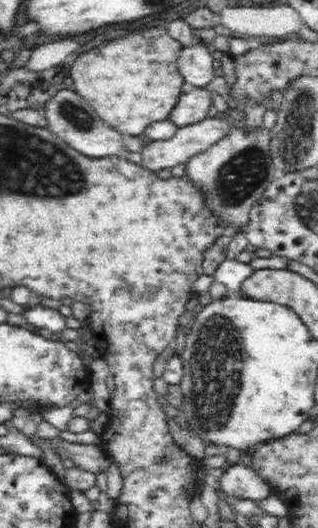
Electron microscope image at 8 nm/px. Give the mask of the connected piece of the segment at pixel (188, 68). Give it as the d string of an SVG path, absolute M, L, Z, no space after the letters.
M199 43L183 47L177 60L177 69L185 84L195 88L205 88L215 77L213 56Z

